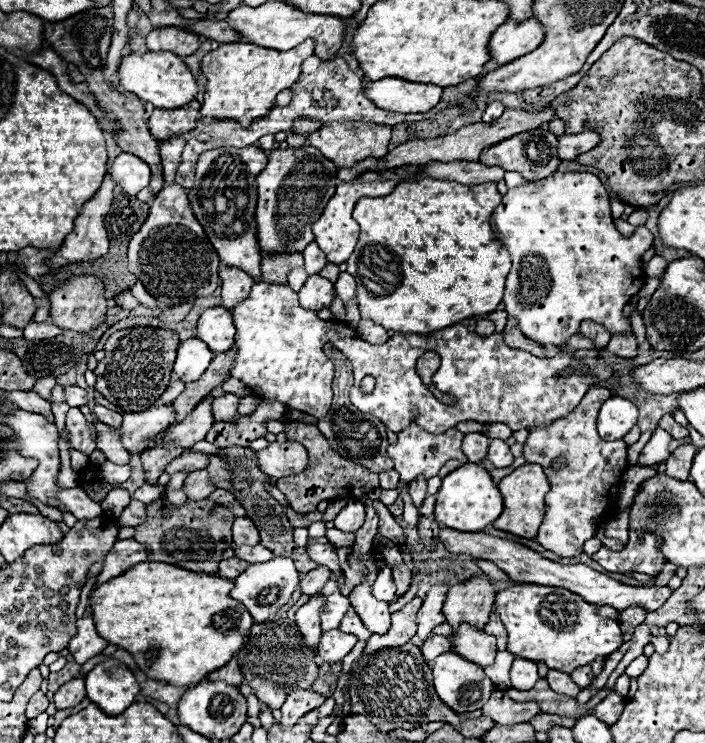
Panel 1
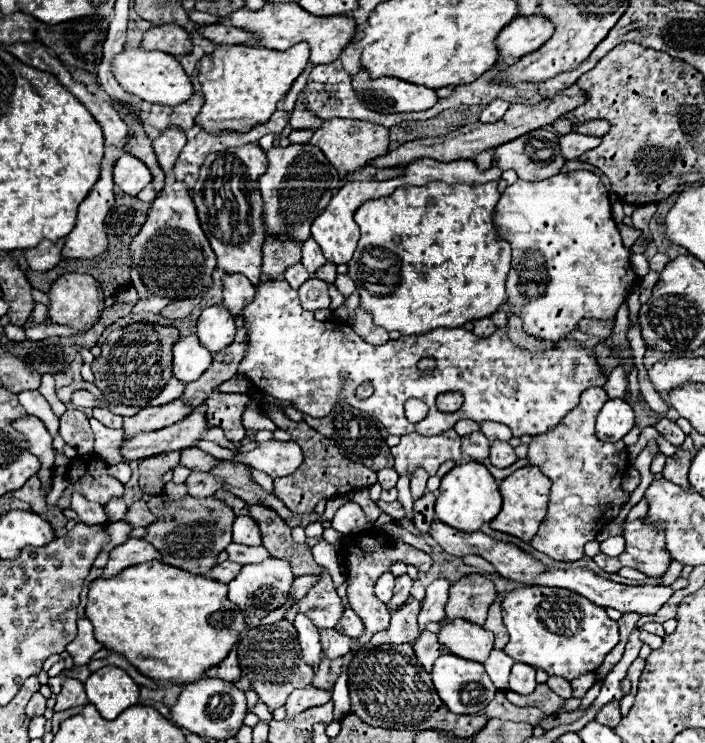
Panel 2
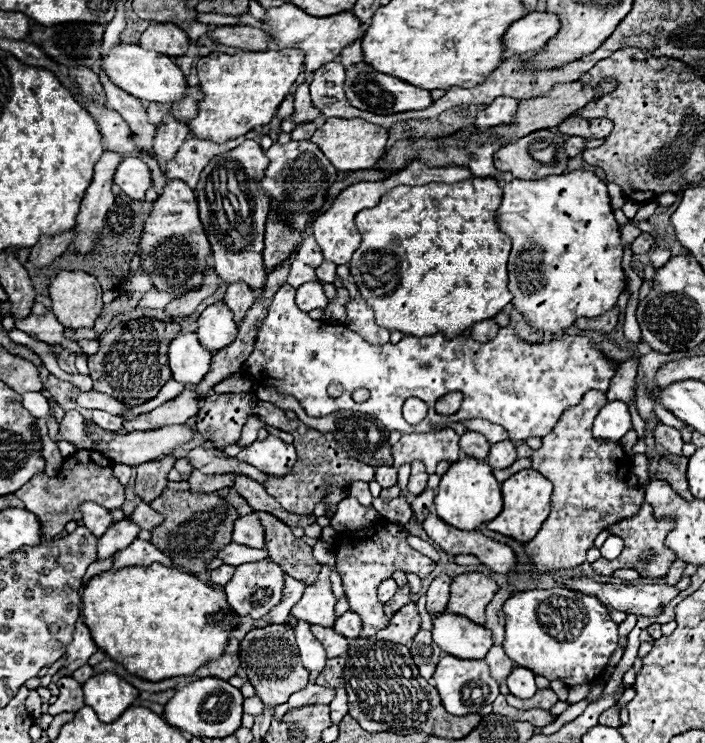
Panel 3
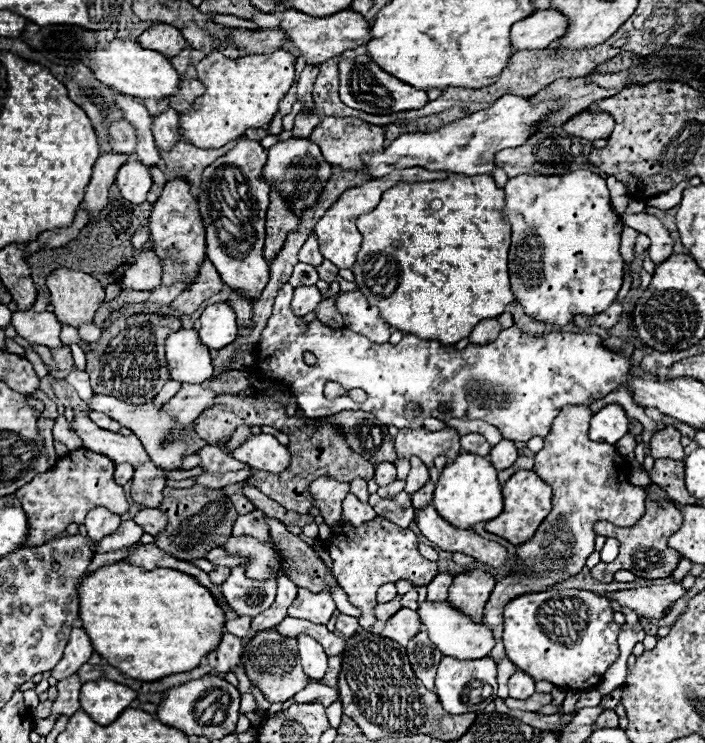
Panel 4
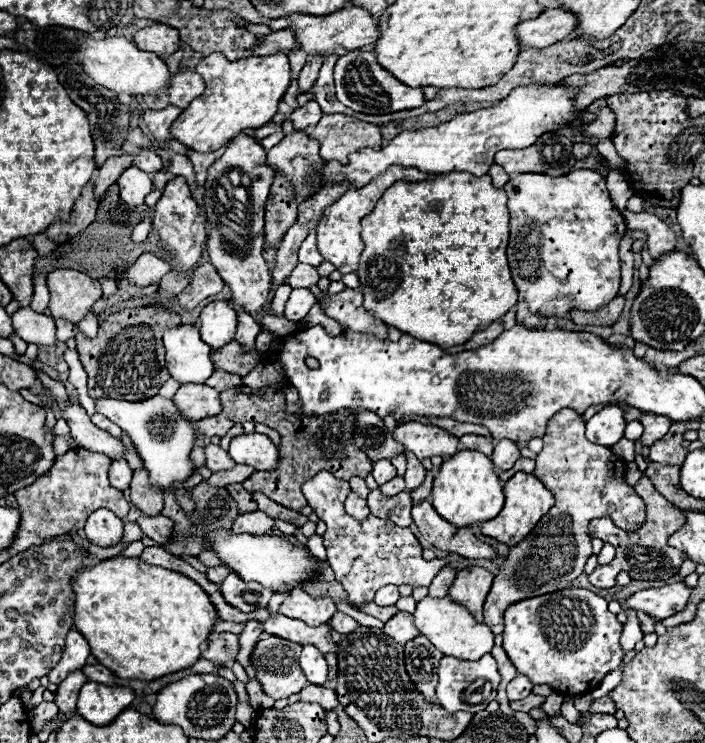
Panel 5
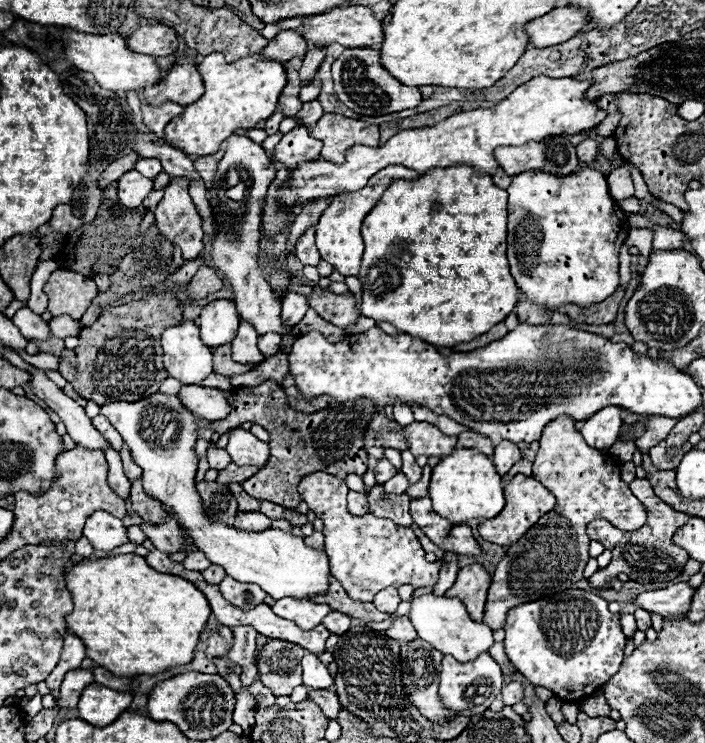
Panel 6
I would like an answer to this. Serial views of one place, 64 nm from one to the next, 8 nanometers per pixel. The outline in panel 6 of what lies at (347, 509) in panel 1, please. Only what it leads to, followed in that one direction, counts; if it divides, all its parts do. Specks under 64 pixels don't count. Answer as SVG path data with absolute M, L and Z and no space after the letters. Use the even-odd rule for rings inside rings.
M350 490L350 492L348 492L348 510L350 510L352 514L356 514L356 516L368 514L368 494Z

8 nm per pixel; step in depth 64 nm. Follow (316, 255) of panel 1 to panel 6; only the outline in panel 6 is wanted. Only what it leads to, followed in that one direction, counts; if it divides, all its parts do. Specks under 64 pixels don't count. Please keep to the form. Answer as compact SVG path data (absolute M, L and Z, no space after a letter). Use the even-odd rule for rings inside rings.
M310 226L300 236L300 240L296 242L296 250L294 250L294 254L300 258L300 262L308 264L308 266L318 266L318 262L320 262L320 254L318 254L318 250L314 246L314 230L316 228Z

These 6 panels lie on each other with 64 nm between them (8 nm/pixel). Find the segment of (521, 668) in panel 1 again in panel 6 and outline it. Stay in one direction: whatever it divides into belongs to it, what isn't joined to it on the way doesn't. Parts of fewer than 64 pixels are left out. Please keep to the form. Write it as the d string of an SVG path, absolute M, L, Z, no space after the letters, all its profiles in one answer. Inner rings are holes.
M510 682L502 688L502 702L504 706L514 706L518 704L522 698L524 698L524 692L522 692L522 684L520 682Z

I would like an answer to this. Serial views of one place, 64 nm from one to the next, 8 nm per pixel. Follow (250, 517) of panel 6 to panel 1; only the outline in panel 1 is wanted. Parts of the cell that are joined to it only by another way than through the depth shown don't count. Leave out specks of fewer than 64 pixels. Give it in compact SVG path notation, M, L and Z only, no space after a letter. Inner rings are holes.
M236 518L232 534L234 534L234 544L248 544L248 546L260 544L258 530L250 518Z

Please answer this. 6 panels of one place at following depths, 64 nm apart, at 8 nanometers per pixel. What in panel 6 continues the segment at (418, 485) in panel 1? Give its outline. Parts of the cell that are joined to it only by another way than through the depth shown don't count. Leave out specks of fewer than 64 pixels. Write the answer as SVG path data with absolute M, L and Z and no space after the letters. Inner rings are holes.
M402 450L402 474L406 474L410 484L416 484L422 476L422 468L416 464L416 458L410 450Z

